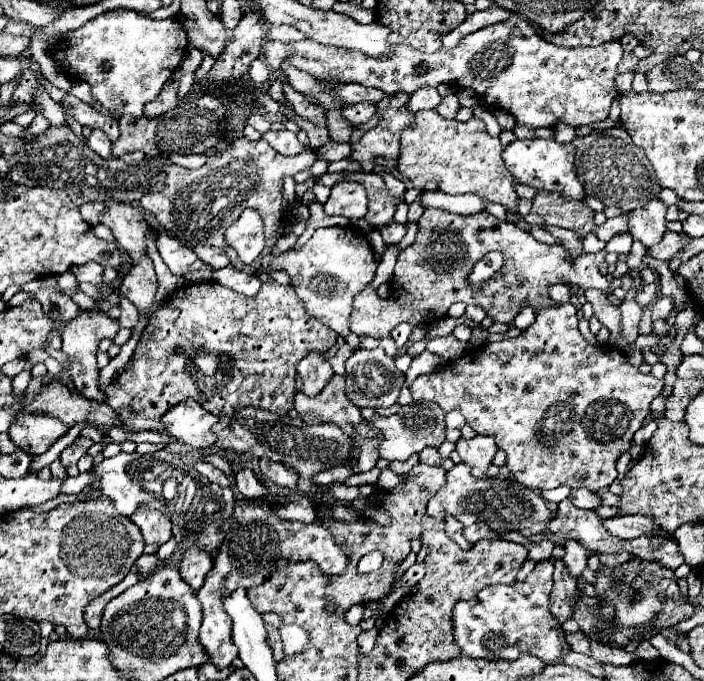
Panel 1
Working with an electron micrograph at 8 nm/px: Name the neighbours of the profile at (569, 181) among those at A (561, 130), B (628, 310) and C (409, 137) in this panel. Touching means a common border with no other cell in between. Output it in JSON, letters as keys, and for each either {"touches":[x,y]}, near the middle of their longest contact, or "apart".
{"A":{"touches":[562,142]},"B":"apart","C":{"touches":[506,168]}}

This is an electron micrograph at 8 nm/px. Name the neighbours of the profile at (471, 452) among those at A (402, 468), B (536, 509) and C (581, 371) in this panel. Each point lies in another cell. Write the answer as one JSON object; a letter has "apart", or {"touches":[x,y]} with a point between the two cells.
{"A":"apart","B":{"touches":[469,472]},"C":{"touches":[490,436]}}

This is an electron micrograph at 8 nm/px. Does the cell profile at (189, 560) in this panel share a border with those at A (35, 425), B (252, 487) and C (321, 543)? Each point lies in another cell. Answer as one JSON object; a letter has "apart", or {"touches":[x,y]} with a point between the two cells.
{"A":"apart","B":"apart","C":{"touches":[206,576]}}

